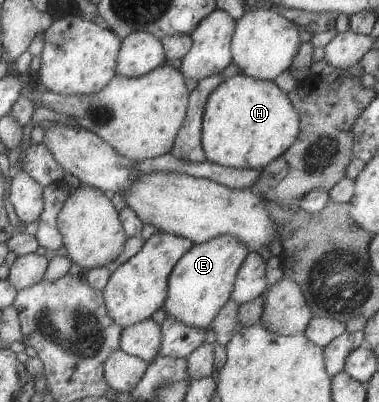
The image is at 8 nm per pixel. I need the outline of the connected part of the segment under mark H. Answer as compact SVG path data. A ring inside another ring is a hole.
M236 74L218 83L207 96L202 115L201 145L211 163L230 168L263 168L278 158L299 131L299 116L287 93L272 80Z

